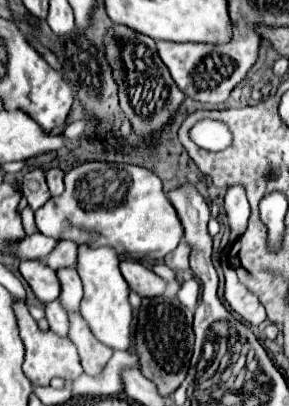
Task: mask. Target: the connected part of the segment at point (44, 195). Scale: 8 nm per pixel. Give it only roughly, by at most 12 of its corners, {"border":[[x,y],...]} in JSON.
{"border":[[44,172],[24,176],[22,196],[36,212],[50,200]]}

